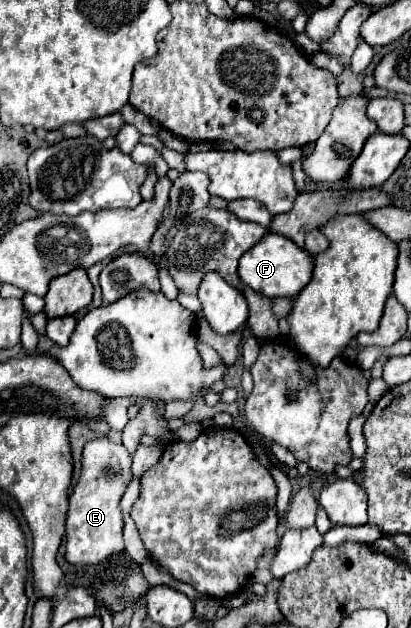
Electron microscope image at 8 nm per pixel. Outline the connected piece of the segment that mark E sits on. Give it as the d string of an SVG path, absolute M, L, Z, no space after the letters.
M108 438L90 440L82 452L82 474L70 494L66 524L66 560L74 566L102 564L114 554L124 552L120 500L132 482L132 458L122 444Z

